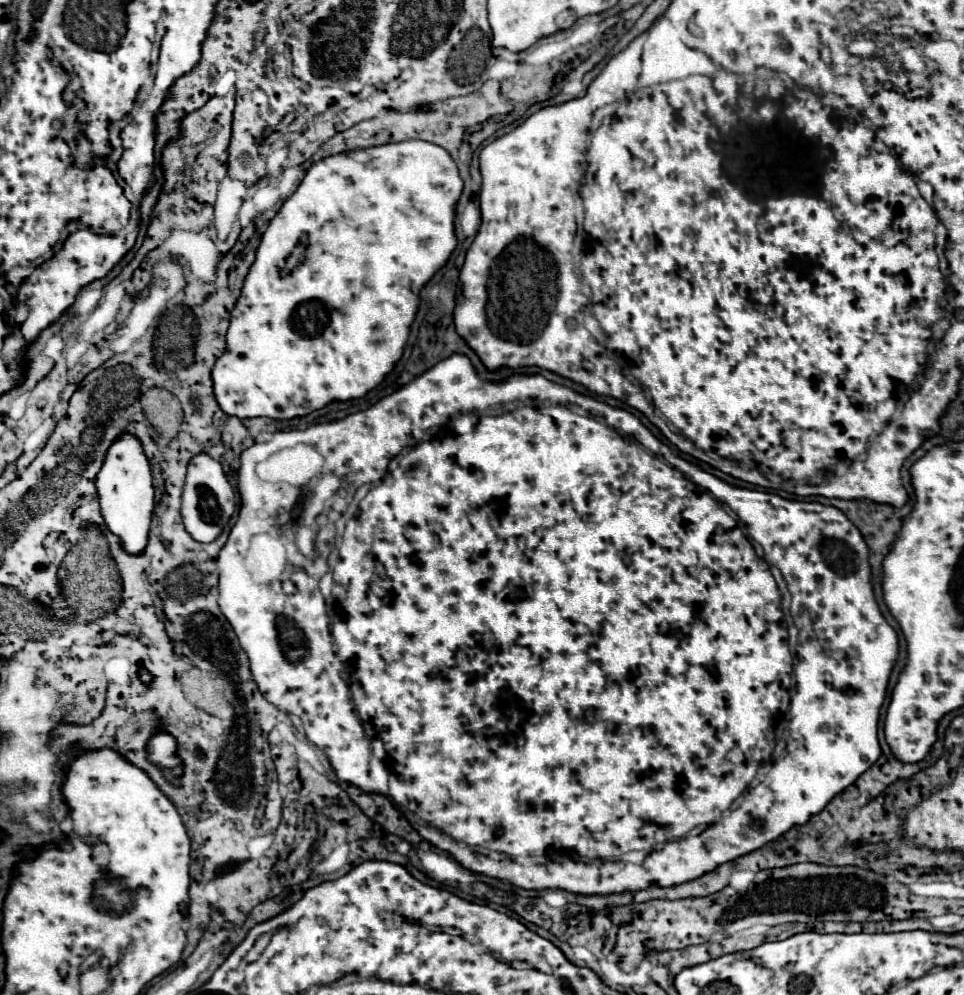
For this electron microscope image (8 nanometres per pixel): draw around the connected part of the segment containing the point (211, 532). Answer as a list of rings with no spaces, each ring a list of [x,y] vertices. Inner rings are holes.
[[[196,455],[186,473],[186,485],[182,493],[182,519],[186,531],[200,543],[214,541],[222,529],[228,525],[232,513],[236,509],[236,495],[232,485],[228,483],[222,467],[218,461],[214,461],[210,455]]]

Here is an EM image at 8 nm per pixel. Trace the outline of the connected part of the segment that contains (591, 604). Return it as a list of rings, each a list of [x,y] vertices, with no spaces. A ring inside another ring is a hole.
[[[454,353],[454,355],[450,355],[450,357],[448,357],[448,359],[442,359],[442,361],[440,361],[440,363],[436,363],[436,367],[430,367],[430,369],[428,369],[428,371],[426,371],[426,373],[424,373],[424,375],[418,375],[418,377],[416,377],[416,379],[414,379],[414,381],[412,381],[412,383],[408,383],[408,385],[404,385],[404,387],[402,387],[402,389],[398,389],[398,391],[394,391],[394,393],[392,393],[392,395],[388,395],[388,397],[384,397],[384,399],[380,399],[380,401],[378,401],[378,403],[376,403],[376,405],[372,405],[372,407],[368,407],[368,409],[364,409],[364,411],[358,411],[358,413],[354,413],[354,415],[348,415],[348,417],[344,417],[344,419],[338,419],[338,420],[333,420],[333,421],[330,421],[330,422],[327,422],[327,423],[326,423],[326,422],[324,422],[324,423],[319,423],[319,424],[315,424],[315,425],[312,425],[312,427],[308,427],[308,429],[305,429],[305,430],[289,430],[289,431],[276,431],[276,432],[275,432],[275,433],[274,433],[274,434],[276,434],[276,435],[273,435],[273,437],[272,437],[272,439],[271,439],[271,440],[269,440],[269,441],[266,441],[266,442],[260,442],[260,443],[256,443],[256,445],[252,445],[252,446],[251,446],[251,447],[250,447],[250,448],[248,448],[248,449],[246,449],[246,451],[244,451],[244,453],[242,453],[242,457],[240,457],[240,471],[238,471],[238,479],[237,479],[237,488],[236,488],[236,489],[237,489],[237,491],[238,491],[238,493],[239,493],[239,494],[240,494],[240,495],[242,495],[242,505],[240,505],[240,509],[239,509],[239,514],[238,514],[238,520],[237,520],[237,521],[236,521],[236,525],[234,525],[234,527],[232,527],[232,531],[230,531],[230,537],[228,537],[228,541],[226,541],[226,545],[224,545],[224,547],[222,547],[222,551],[220,551],[220,555],[218,555],[218,565],[220,565],[220,585],[218,585],[218,605],[220,605],[220,609],[222,609],[222,613],[224,613],[224,615],[226,615],[226,619],[228,619],[228,621],[230,621],[230,625],[232,625],[232,629],[234,629],[234,633],[236,633],[236,635],[238,635],[238,639],[240,639],[240,647],[242,647],[242,649],[244,649],[244,651],[246,651],[246,655],[248,655],[248,659],[250,659],[250,671],[252,671],[252,677],[254,677],[254,681],[256,681],[256,683],[258,683],[258,689],[260,689],[260,693],[262,693],[262,695],[264,695],[264,697],[266,697],[266,699],[268,699],[268,701],[270,701],[270,703],[274,703],[274,705],[276,705],[276,707],[278,707],[278,709],[280,709],[280,711],[286,711],[286,713],[290,713],[290,715],[296,715],[296,717],[300,717],[300,719],[302,719],[302,723],[304,723],[304,729],[306,729],[306,737],[308,737],[308,739],[310,739],[310,741],[312,741],[312,743],[314,743],[314,745],[316,745],[316,747],[320,747],[320,749],[322,749],[322,751],[324,751],[324,755],[326,755],[326,757],[328,757],[328,761],[330,761],[330,765],[332,765],[332,769],[334,769],[334,773],[336,773],[336,777],[338,777],[338,779],[342,779],[342,781],[346,781],[346,783],[352,783],[352,785],[356,785],[356,787],[360,787],[360,789],[370,789],[370,787],[368,787],[368,783],[370,783],[370,775],[368,775],[368,763],[370,763],[370,753],[368,753],[368,741],[370,741],[370,745],[371,745],[371,750],[372,750],[372,754],[373,754],[373,755],[374,755],[374,757],[376,757],[376,758],[377,758],[377,759],[380,759],[380,761],[382,761],[382,763],[384,763],[384,765],[386,765],[386,769],[388,769],[388,775],[390,775],[390,799],[392,799],[392,801],[394,801],[394,803],[396,803],[396,807],[400,807],[400,809],[406,809],[406,811],[412,811],[412,813],[416,813],[416,815],[418,815],[418,817],[422,817],[422,819],[424,819],[424,821],[426,821],[426,823],[424,823],[424,821],[414,821],[414,823],[418,823],[418,825],[416,825],[416,829],[418,829],[418,833],[420,833],[420,835],[422,835],[422,837],[424,837],[424,839],[426,839],[426,841],[430,841],[430,843],[432,843],[432,845],[434,845],[434,847],[438,847],[438,849],[442,849],[442,851],[446,851],[446,853],[450,853],[450,855],[452,855],[452,857],[454,857],[454,859],[456,859],[456,861],[458,861],[458,863],[460,863],[460,865],[462,865],[462,867],[466,867],[466,869],[470,869],[470,871],[474,871],[474,873],[482,873],[482,875],[488,875],[488,877],[496,877],[496,879],[500,879],[500,881],[508,881],[508,883],[512,883],[512,885],[513,885],[513,886],[515,886],[515,887],[517,887],[517,888],[520,888],[520,889],[526,889],[526,890],[535,890],[535,891],[540,891],[540,890],[545,890],[545,889],[564,889],[564,891],[572,891],[572,893],[578,893],[578,895],[610,895],[610,893],[624,893],[624,891],[640,891],[640,889],[646,889],[646,887],[652,887],[652,885],[658,885],[658,887],[674,887],[674,885],[680,885],[680,883],[686,883],[686,881],[692,881],[692,879],[698,879],[698,877],[702,877],[702,875],[704,875],[704,873],[708,873],[708,871],[714,871],[714,869],[716,869],[716,867],[718,867],[718,865],[722,865],[722,863],[728,863],[728,861],[734,861],[734,859],[738,859],[738,857],[742,857],[742,855],[746,855],[746,853],[752,853],[752,851],[756,851],[756,849],[760,849],[760,847],[764,847],[764,845],[766,845],[766,843],[770,843],[770,841],[774,841],[774,839],[778,839],[778,837],[780,837],[780,835],[784,835],[784,833],[786,833],[786,831],[788,831],[788,829],[790,829],[790,827],[794,827],[794,825],[804,825],[804,823],[806,823],[806,821],[808,821],[808,819],[810,819],[810,817],[812,817],[812,815],[816,815],[816,813],[820,813],[820,811],[822,811],[822,809],[824,809],[824,807],[826,807],[826,803],[828,803],[828,801],[830,801],[830,799],[832,799],[832,797],[834,797],[834,795],[838,795],[838,793],[840,793],[840,791],[844,791],[844,789],[846,789],[846,787],[848,787],[848,785],[852,785],[852,783],[854,783],[854,781],[856,781],[856,779],[858,779],[858,777],[860,777],[860,775],[862,775],[862,773],[864,773],[864,771],[866,771],[866,769],[868,769],[868,767],[872,767],[872,765],[874,765],[874,763],[876,763],[876,759],[878,759],[878,757],[880,757],[880,753],[882,753],[882,751],[880,751],[880,745],[878,745],[878,739],[876,739],[876,737],[878,737],[878,715],[880,715],[880,707],[882,707],[882,703],[884,703],[884,699],[886,699],[886,687],[888,687],[888,677],[890,677],[890,671],[892,671],[892,667],[894,667],[894,663],[896,663],[896,657],[898,657],[898,637],[896,637],[896,631],[894,631],[894,629],[892,629],[892,627],[890,627],[890,625],[888,625],[888,621],[886,621],[886,619],[884,619],[884,617],[882,617],[882,613],[880,613],[880,609],[878,609],[878,603],[876,603],[876,599],[874,599],[874,593],[872,593],[872,585],[870,585],[870,565],[868,565],[868,547],[866,547],[866,543],[864,543],[864,539],[862,539],[862,535],[860,535],[860,531],[858,531],[858,529],[856,529],[856,527],[854,527],[854,523],[852,523],[852,521],[850,521],[850,519],[848,519],[848,517],[846,517],[846,515],[844,515],[844,513],[842,513],[842,511],[840,511],[840,509],[836,509],[836,507],[832,507],[832,505],[822,505],[822,503],[814,503],[814,501],[792,501],[792,499],[784,499],[784,497],[780,497],[780,495],[774,495],[774,493],[768,493],[768,491],[756,491],[756,489],[742,489],[742,487],[734,487],[734,485],[730,485],[730,483],[726,483],[726,481],[722,481],[722,479],[718,479],[718,477],[714,477],[714,475],[710,475],[710,473],[706,473],[706,471],[704,471],[704,469],[702,469],[702,467],[698,467],[698,465],[696,465],[696,463],[690,463],[690,461],[687,461],[687,460],[685,460],[685,459],[683,459],[683,458],[682,458],[682,457],[680,457],[680,456],[678,456],[678,455],[676,455],[676,454],[675,454],[675,453],[674,453],[674,452],[673,452],[673,451],[672,451],[672,449],[670,449],[670,447],[668,447],[668,445],[666,445],[666,443],[662,443],[662,441],[660,441],[660,439],[658,439],[658,437],[654,437],[654,435],[652,435],[652,431],[650,431],[650,429],[648,429],[648,427],[644,427],[644,425],[642,425],[642,421],[640,421],[640,419],[638,419],[638,417],[636,417],[636,415],[632,415],[632,413],[630,413],[630,411],[622,411],[622,409],[616,409],[616,407],[610,407],[610,405],[608,405],[608,403],[604,403],[604,401],[598,401],[598,399],[594,399],[594,397],[586,397],[586,395],[578,395],[578,393],[576,393],[576,391],[570,391],[570,389],[566,389],[566,387],[560,387],[560,385],[556,385],[556,383],[550,383],[550,381],[548,381],[548,379],[546,379],[546,377],[542,377],[542,375],[540,375],[540,373],[532,373],[532,375],[526,375],[526,373],[516,373],[516,375],[512,375],[512,377],[508,377],[508,379],[506,379],[506,381],[502,381],[502,383],[500,383],[500,381],[488,381],[488,379],[480,379],[480,377],[478,377],[478,373],[476,373],[476,369],[474,369],[474,365],[472,365],[472,361],[470,361],[470,359],[468,359],[468,357],[466,357],[466,355],[460,355],[460,353]],[[514,399],[518,399],[518,401],[526,401],[526,399],[540,399],[540,401],[542,401],[542,399],[548,399],[548,401],[550,401],[550,403],[560,403],[560,405],[530,405],[530,407],[518,407],[518,409],[514,409],[514,411],[504,411],[504,413],[500,413],[500,415],[496,415],[496,413],[492,413],[492,411],[488,411],[488,413],[480,413],[480,415],[478,415],[478,409],[488,409],[488,407],[498,407],[498,405],[500,405],[500,403],[510,403],[510,401],[514,401]],[[566,403],[574,403],[574,405],[580,405],[580,407],[582,407],[582,409],[586,409],[586,411],[590,411],[590,413],[594,413],[594,415],[602,415],[602,417],[606,417],[606,423],[608,423],[608,425],[610,425],[610,427],[614,427],[614,429],[610,429],[610,427],[606,427],[606,425],[604,425],[604,423],[600,423],[600,421],[596,421],[596,419],[594,419],[594,417],[582,417],[582,415],[578,415],[578,413],[574,413],[574,411],[570,411],[570,409],[568,409],[568,407],[566,407]],[[428,425],[436,425],[436,427],[438,427],[438,431],[434,431],[434,433],[432,433],[432,439],[428,439],[428,441],[422,441],[422,437],[424,437],[424,435],[426,435],[426,431],[428,431]],[[402,447],[410,447],[410,449],[408,449],[408,451],[406,451],[406,453],[404,453],[404,455],[402,455],[402,457],[400,457],[400,463],[398,463],[398,467],[396,467],[396,469],[394,469],[394,471],[390,471],[390,473],[388,473],[388,475],[386,475],[386,471],[388,471],[388,467],[389,467],[389,463],[390,463],[390,459],[392,459],[392,457],[394,457],[394,455],[398,455],[398,453],[400,453],[400,451],[402,451]],[[311,457],[324,457],[324,461],[326,461],[326,463],[324,463],[324,473],[328,473],[328,471],[332,471],[332,473],[329,473],[329,474],[327,474],[327,484],[326,484],[326,498],[320,498],[320,504],[313,504],[313,506],[316,506],[316,517],[317,517],[317,516],[318,516],[318,515],[319,515],[319,514],[327,514],[327,513],[328,513],[328,512],[329,512],[329,511],[330,511],[330,510],[332,510],[332,507],[333,507],[333,505],[332,505],[332,504],[333,504],[333,500],[334,500],[334,496],[335,496],[335,495],[336,495],[336,521],[338,521],[338,520],[339,520],[339,519],[340,519],[340,518],[341,518],[341,517],[342,517],[342,516],[343,516],[343,514],[344,514],[344,513],[345,513],[345,512],[346,512],[346,511],[347,511],[347,509],[348,509],[348,507],[349,507],[349,505],[350,505],[350,504],[351,504],[351,503],[352,503],[352,502],[353,502],[353,499],[354,499],[354,496],[353,496],[353,495],[355,495],[355,492],[356,492],[356,490],[357,490],[357,489],[358,489],[358,487],[360,487],[360,485],[364,485],[364,483],[368,483],[368,484],[369,484],[369,483],[376,483],[376,481],[378,481],[378,479],[380,479],[380,477],[384,477],[384,475],[386,475],[386,479],[384,479],[384,478],[383,478],[383,479],[382,479],[382,480],[384,480],[384,481],[382,481],[382,480],[381,480],[381,481],[380,481],[380,483],[379,483],[379,482],[378,482],[378,485],[372,485],[372,484],[369,484],[369,490],[370,490],[370,491],[368,491],[368,495],[366,495],[366,497],[364,497],[364,499],[362,499],[362,501],[360,501],[360,505],[358,505],[358,509],[357,509],[357,511],[356,511],[356,513],[355,513],[355,514],[354,514],[354,515],[353,515],[353,517],[352,517],[352,518],[350,518],[350,519],[348,519],[348,521],[347,521],[347,522],[346,522],[346,524],[345,524],[345,525],[346,525],[346,526],[345,526],[345,529],[344,529],[344,531],[342,531],[342,532],[340,532],[340,531],[339,531],[339,532],[338,532],[338,531],[337,531],[337,529],[336,529],[336,565],[334,565],[334,569],[332,569],[332,571],[334,571],[334,587],[332,587],[332,599],[334,599],[334,603],[332,603],[332,609],[334,609],[334,613],[332,613],[332,623],[330,623],[330,617],[328,617],[328,607],[326,607],[326,601],[324,601],[324,597],[322,597],[322,593],[320,593],[320,589],[318,589],[318,579],[316,579],[316,577],[314,577],[314,575],[310,575],[310,570],[312,570],[312,567],[328,567],[328,564],[327,564],[327,561],[325,561],[325,560],[327,560],[327,558],[326,558],[326,557],[324,557],[324,560],[323,560],[323,562],[320,562],[320,563],[318,563],[318,561],[317,561],[317,562],[315,562],[315,549],[314,549],[314,546],[313,546],[313,544],[310,544],[310,545],[311,545],[311,546],[310,546],[310,545],[309,545],[309,548],[308,548],[308,549],[307,549],[307,548],[306,548],[306,541],[305,541],[305,540],[302,540],[302,539],[295,539],[295,538],[292,538],[292,539],[291,539],[291,538],[289,538],[289,539],[287,539],[287,538],[285,538],[285,539],[284,539],[284,538],[283,538],[283,536],[282,536],[282,537],[281,537],[281,536],[279,536],[279,538],[272,538],[272,537],[271,537],[271,536],[269,536],[269,533],[270,533],[270,531],[272,531],[272,525],[274,525],[274,527],[275,527],[275,526],[277,526],[277,521],[276,521],[276,519],[288,519],[288,515],[290,515],[290,507],[292,507],[292,503],[298,503],[298,496],[299,496],[299,498],[300,498],[300,496],[301,496],[301,495],[300,495],[300,494],[301,494],[301,493],[302,493],[302,491],[303,491],[303,489],[304,489],[304,487],[305,487],[305,486],[306,486],[306,485],[307,485],[307,484],[308,484],[308,483],[309,483],[309,482],[310,482],[310,480],[311,480],[311,472],[309,472],[309,470],[310,470],[310,469],[309,469],[309,468],[311,468]],[[720,501],[722,501],[722,503],[726,503],[726,505],[728,505],[728,507],[730,507],[730,509],[732,509],[732,513],[736,513],[736,517],[738,517],[738,519],[740,519],[740,521],[742,521],[742,523],[744,523],[744,527],[746,527],[746,531],[748,531],[748,535],[750,535],[750,537],[752,537],[752,539],[754,539],[754,541],[756,541],[756,543],[760,543],[760,545],[762,545],[762,547],[764,547],[764,552],[763,552],[763,549],[762,549],[762,547],[761,547],[761,546],[760,546],[760,545],[758,545],[758,544],[754,544],[754,545],[753,545],[753,547],[754,547],[754,549],[752,549],[752,543],[750,543],[750,541],[748,541],[748,537],[746,537],[746,535],[744,535],[744,531],[742,531],[742,529],[740,529],[740,527],[738,527],[738,521],[736,521],[736,519],[734,519],[734,517],[732,517],[732,515],[730,515],[730,513],[728,513],[728,511],[726,511],[726,507],[724,507],[724,505],[722,505],[722,503],[720,503]],[[286,581],[288,581],[288,583],[292,583],[292,587],[294,587],[294,591],[292,591],[292,593],[286,593],[286,591],[284,591],[284,583],[286,583]],[[800,589],[804,589],[804,591],[807,591],[807,597],[804,597],[804,595],[802,595],[802,591],[800,591]],[[790,593],[792,593],[792,617],[794,617],[794,623],[796,623],[796,626],[795,626],[795,625],[794,625],[794,624],[793,624],[793,622],[791,622],[791,621],[790,621],[790,622],[789,622],[789,621],[786,621],[786,622],[787,622],[787,624],[788,624],[788,627],[786,627],[786,623],[784,623],[784,621],[782,621],[782,617],[784,617],[784,616],[785,616],[785,618],[789,618],[789,615],[790,615],[790,603],[789,603],[789,597],[791,597],[791,594],[790,594]],[[795,650],[796,650],[796,659],[798,659],[798,663],[796,663],[796,666],[794,666],[794,669],[793,669],[793,678],[794,678],[794,681],[795,681],[795,683],[796,683],[796,686],[795,686],[795,690],[794,690],[794,692],[793,692],[793,694],[792,694],[792,695],[791,695],[791,701],[790,701],[790,679],[792,679],[792,655],[790,655],[790,651],[795,651]],[[824,659],[830,659],[830,663],[828,663],[828,665],[824,665]],[[834,687],[852,687],[852,693],[844,693],[844,695],[851,695],[851,696],[842,696],[842,693],[838,693],[838,695],[836,695],[836,693],[834,693]],[[786,711],[788,711],[788,717],[789,717],[789,721],[788,721],[788,724],[789,724],[789,737],[788,737],[788,739],[787,739],[787,742],[786,742],[786,748],[785,748],[785,751],[784,751],[784,755],[782,755],[782,757],[776,757],[776,759],[774,759],[774,763],[772,763],[772,769],[770,769],[770,773],[768,773],[768,775],[766,775],[766,781],[762,781],[762,783],[758,783],[758,785],[756,785],[756,787],[754,787],[754,789],[750,789],[750,791],[748,791],[748,793],[746,793],[746,797],[744,797],[744,801],[742,801],[742,805],[740,805],[740,807],[738,807],[738,809],[736,809],[736,811],[732,811],[732,813],[730,813],[730,815],[728,815],[728,817],[724,817],[724,819],[722,819],[722,821],[718,821],[718,817],[720,817],[720,815],[722,815],[722,813],[724,813],[724,811],[726,811],[726,809],[730,809],[730,805],[732,805],[732,803],[734,803],[734,799],[736,799],[736,797],[738,797],[738,795],[740,795],[740,791],[742,791],[742,789],[746,789],[746,787],[748,787],[748,783],[750,783],[750,781],[752,781],[752,779],[754,779],[754,775],[756,775],[756,771],[758,771],[758,769],[760,769],[760,767],[762,767],[762,765],[764,765],[764,763],[766,763],[766,761],[768,761],[768,759],[770,759],[770,755],[772,755],[772,751],[774,751],[774,745],[776,745],[776,741],[778,741],[778,739],[780,739],[780,735],[782,735],[782,725],[780,725],[780,723],[782,723],[782,717],[784,717],[784,715],[786,715]],[[698,825],[710,825],[710,827],[706,827],[706,829],[704,829],[704,831],[702,831],[702,833],[700,833],[700,835],[696,835],[696,837],[688,837],[688,833],[690,833],[690,831],[692,831],[692,829],[694,829],[694,827],[698,827]],[[474,847],[482,847],[482,849],[488,849],[488,851],[498,851],[498,853],[504,853],[504,855],[508,855],[508,857],[502,857],[502,859],[490,859],[490,857],[488,857],[488,855],[482,855],[482,853],[478,853],[478,851],[476,851],[476,849],[474,849]],[[638,849],[652,849],[652,851],[650,851],[650,857],[648,857],[648,859],[646,859],[646,863],[642,863],[642,865],[634,865],[634,863],[628,863],[628,861],[606,861],[606,859],[620,859],[620,855],[624,855],[624,853],[628,853],[628,851],[638,851]]]

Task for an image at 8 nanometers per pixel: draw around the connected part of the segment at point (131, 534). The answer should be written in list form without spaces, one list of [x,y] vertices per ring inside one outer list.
[[[120,435],[108,449],[106,461],[96,477],[96,491],[100,501],[100,515],[104,519],[106,529],[120,539],[124,551],[128,551],[130,555],[144,553],[144,547],[148,543],[150,519],[154,511],[154,487],[150,463],[142,451],[140,441],[134,435]]]

